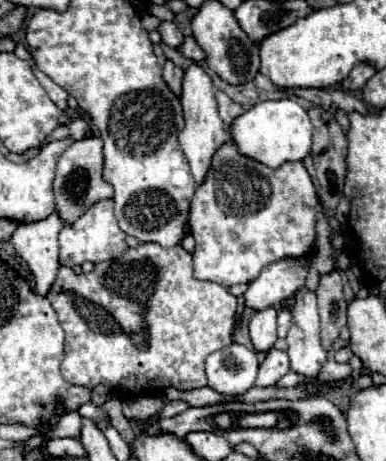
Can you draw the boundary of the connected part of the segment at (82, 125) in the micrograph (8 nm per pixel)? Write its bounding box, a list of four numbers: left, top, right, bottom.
[66,118,88,140]

